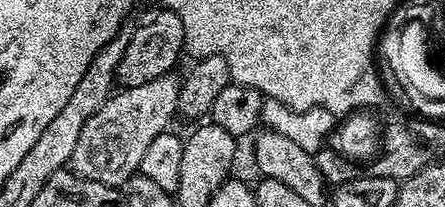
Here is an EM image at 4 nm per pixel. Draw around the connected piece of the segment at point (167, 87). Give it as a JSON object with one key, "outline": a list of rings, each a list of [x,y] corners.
{"outline":[[[174,74],[162,75],[157,77],[157,81],[149,81],[145,85],[116,90],[111,98],[105,101],[105,105],[101,105],[101,109],[97,109],[97,113],[93,113],[93,117],[89,117],[85,121],[77,145],[71,154],[70,171],[77,177],[97,181],[106,187],[122,188],[132,175],[138,172],[141,157],[145,157],[145,149],[149,149],[153,137],[157,137],[172,126],[171,117],[176,116],[179,108],[181,86],[180,80],[175,78]]]}

